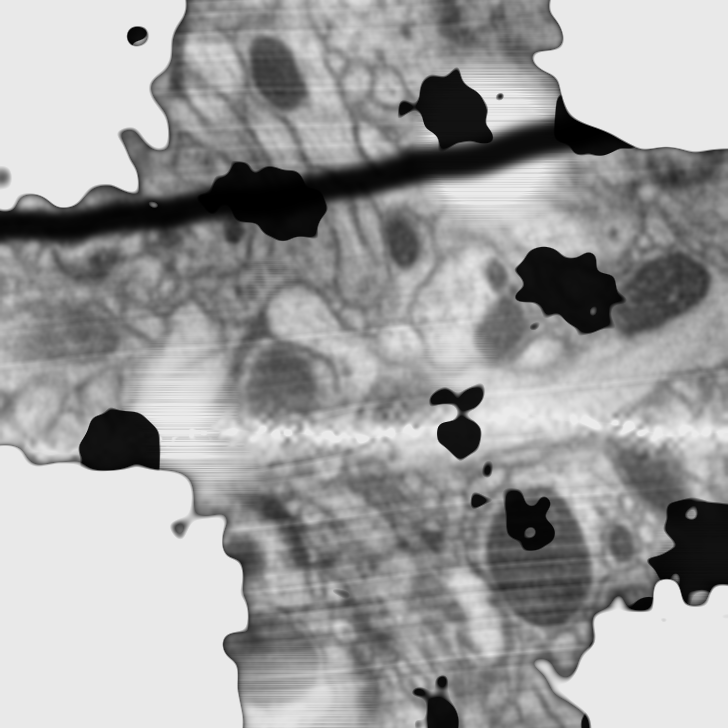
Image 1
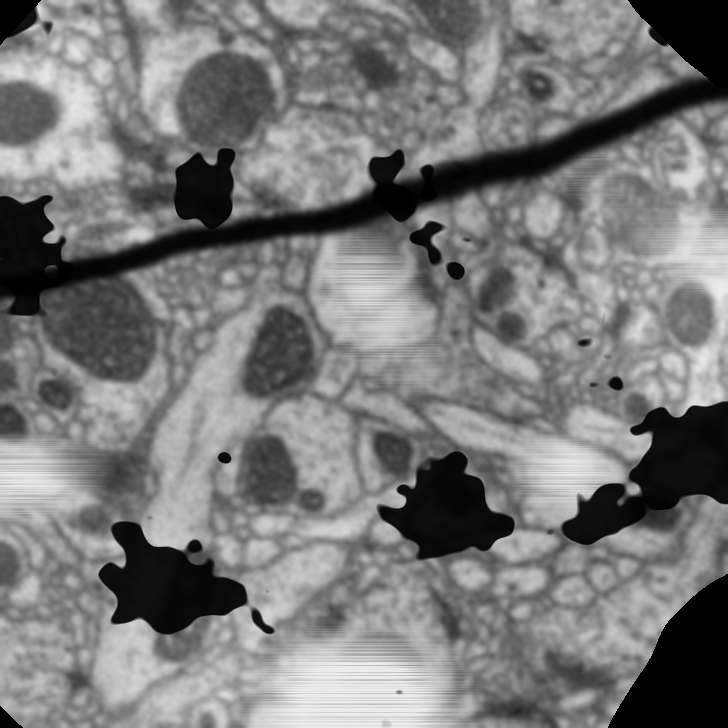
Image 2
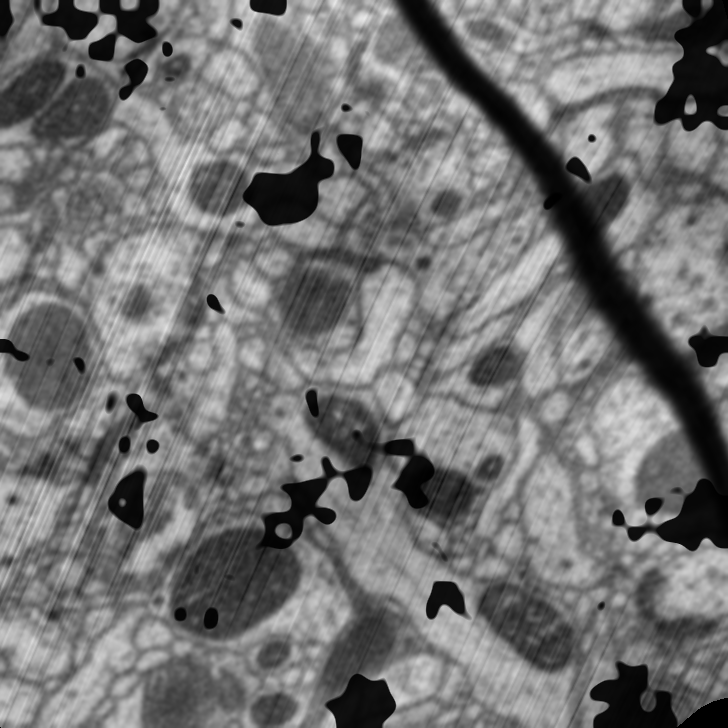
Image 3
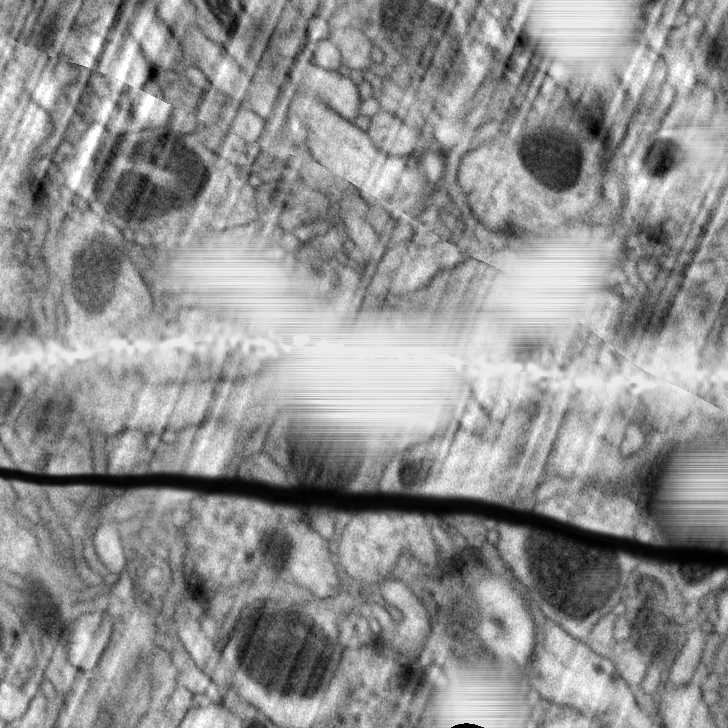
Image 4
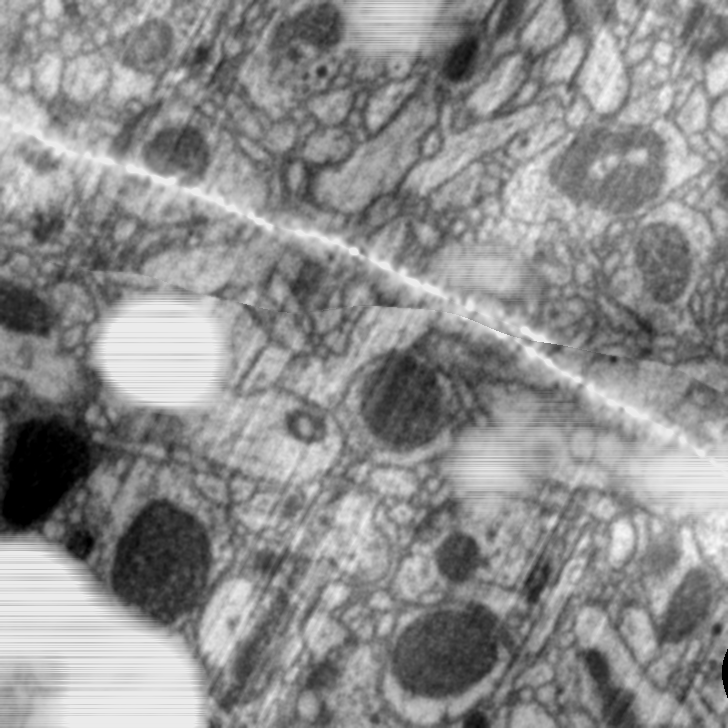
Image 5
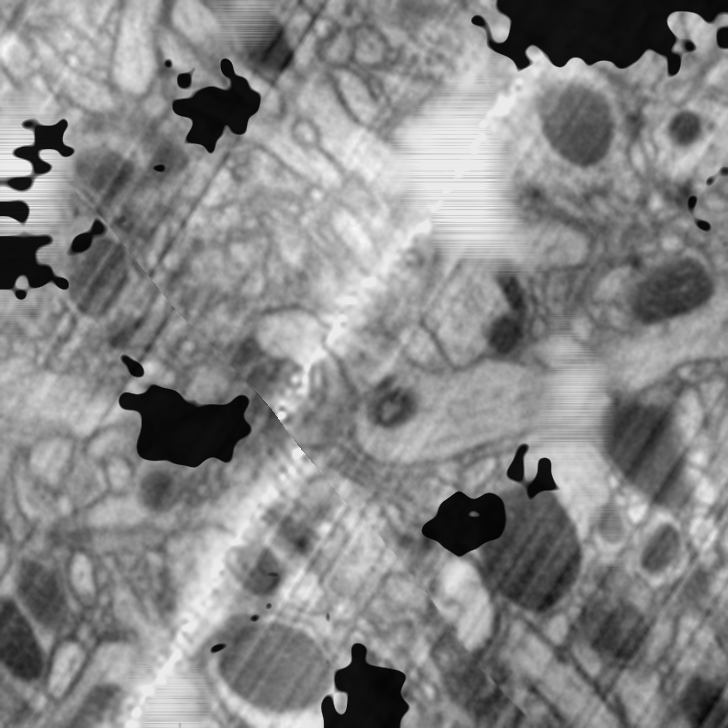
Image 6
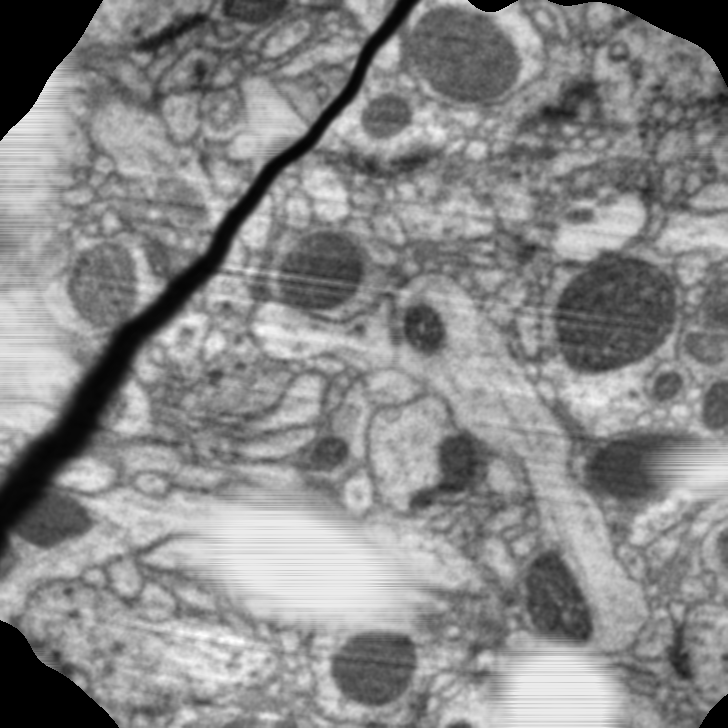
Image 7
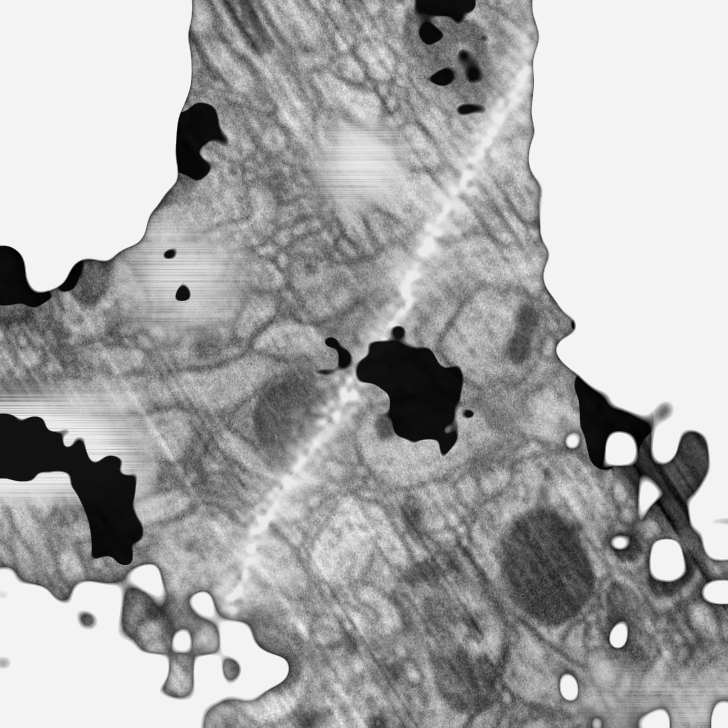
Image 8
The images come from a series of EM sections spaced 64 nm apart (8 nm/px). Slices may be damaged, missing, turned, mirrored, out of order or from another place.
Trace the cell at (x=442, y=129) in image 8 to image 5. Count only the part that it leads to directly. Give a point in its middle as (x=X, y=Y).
(x=330, y=108)

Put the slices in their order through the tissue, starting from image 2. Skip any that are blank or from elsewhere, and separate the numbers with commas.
2, 3, 1, 7, 6, 5, 4, 8

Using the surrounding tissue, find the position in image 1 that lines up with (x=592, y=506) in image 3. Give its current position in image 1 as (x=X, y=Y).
(x=565, y=186)

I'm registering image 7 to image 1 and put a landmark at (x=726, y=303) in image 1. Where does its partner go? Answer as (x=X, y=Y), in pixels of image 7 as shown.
(x=612, y=639)

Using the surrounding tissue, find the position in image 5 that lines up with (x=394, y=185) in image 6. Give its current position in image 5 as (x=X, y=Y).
(x=343, y=198)

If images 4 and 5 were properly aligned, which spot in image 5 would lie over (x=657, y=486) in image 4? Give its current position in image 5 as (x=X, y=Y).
(x=70, y=456)

